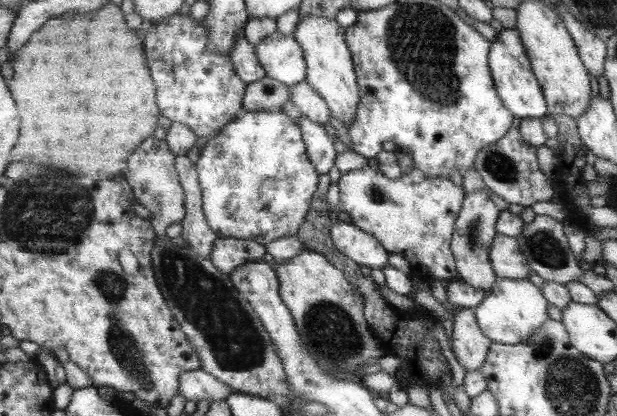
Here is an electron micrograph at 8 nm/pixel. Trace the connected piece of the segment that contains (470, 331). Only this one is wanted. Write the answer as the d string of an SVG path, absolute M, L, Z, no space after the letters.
M475 308L457 310L452 329L452 349L459 364L467 372L481 371L494 341L483 333Z

